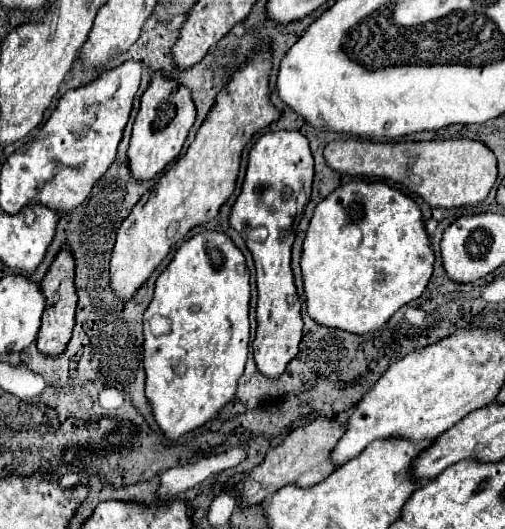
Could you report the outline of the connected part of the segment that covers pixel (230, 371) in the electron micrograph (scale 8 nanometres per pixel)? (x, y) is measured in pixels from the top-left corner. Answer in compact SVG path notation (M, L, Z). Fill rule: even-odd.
M203 231L193 235L177 249L173 261L157 277L153 301L143 315L143 363L147 373L147 399L157 425L169 439L177 439L179 435L201 427L235 397L237 381L243 375L249 353L249 297L251 287L245 257L241 249L221 231ZM153 315L167 317L171 321L171 333L153 335L147 323Z

